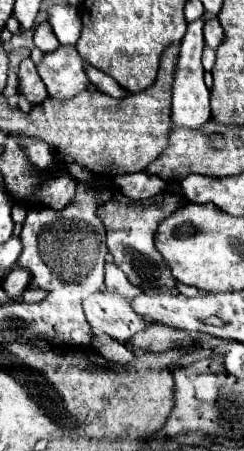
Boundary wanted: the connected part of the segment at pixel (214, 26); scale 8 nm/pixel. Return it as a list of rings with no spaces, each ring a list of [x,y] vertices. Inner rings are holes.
[[[207,19],[205,27],[203,27],[203,35],[205,35],[205,43],[211,49],[215,49],[223,41],[223,27],[221,27],[219,19]]]

